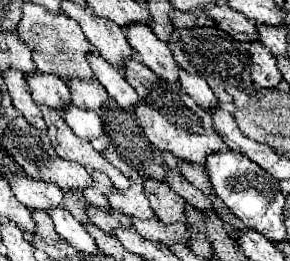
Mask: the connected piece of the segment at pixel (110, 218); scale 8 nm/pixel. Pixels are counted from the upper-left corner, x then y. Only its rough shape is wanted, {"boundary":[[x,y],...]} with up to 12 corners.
{"boundary":[[88,206],[90,220],[104,232],[134,228],[132,218]]}

